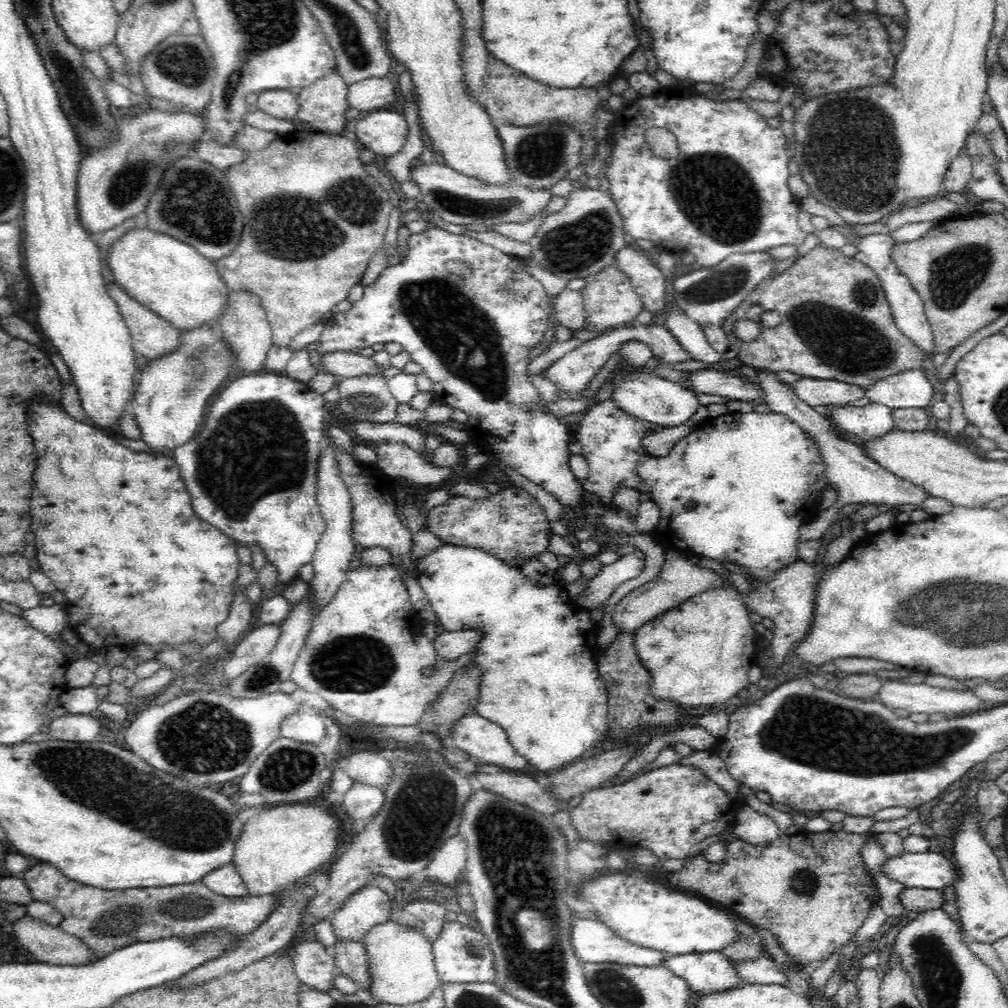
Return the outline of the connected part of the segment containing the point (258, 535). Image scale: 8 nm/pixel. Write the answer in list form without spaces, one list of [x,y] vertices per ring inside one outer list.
[[[260,372],[241,374],[228,381],[210,400],[206,416],[202,423],[202,428],[188,442],[173,448],[172,457],[176,461],[180,478],[186,485],[186,490],[190,495],[192,510],[196,517],[210,525],[216,527],[224,535],[250,548],[256,545],[262,549],[268,566],[276,568],[276,592],[295,582],[298,578],[299,570],[311,563],[313,554],[316,552],[317,542],[325,531],[324,519],[322,518],[316,494],[316,468],[318,468],[318,458],[322,450],[322,442],[327,434],[324,432],[324,410],[325,403],[323,395],[314,392],[307,384],[298,380],[292,380],[289,376],[279,376],[275,373]]]

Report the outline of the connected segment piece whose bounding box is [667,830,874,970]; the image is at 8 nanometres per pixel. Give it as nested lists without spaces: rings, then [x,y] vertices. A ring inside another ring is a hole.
[[[804,830],[794,833],[792,835],[781,835],[777,840],[774,840],[771,844],[766,846],[754,846],[748,842],[742,840],[736,840],[734,842],[725,843],[726,853],[725,857],[718,863],[712,863],[702,857],[702,854],[692,855],[686,861],[686,865],[682,871],[671,872],[668,877],[668,882],[674,884],[676,888],[684,888],[684,893],[691,893],[698,898],[702,898],[715,905],[718,908],[726,910],[734,915],[739,915],[745,918],[754,928],[764,930],[770,930],[772,938],[775,938],[778,942],[781,950],[788,956],[790,956],[791,966],[797,970],[802,970],[804,967],[810,965],[812,962],[827,960],[834,954],[838,948],[846,943],[850,942],[856,931],[862,926],[865,918],[868,914],[868,910],[871,908],[873,898],[874,885],[870,883],[870,879],[866,877],[866,869],[864,869],[864,861],[860,857],[860,846],[867,842],[866,833],[864,834],[846,834],[846,832],[839,831],[827,831],[822,833],[807,833]]]

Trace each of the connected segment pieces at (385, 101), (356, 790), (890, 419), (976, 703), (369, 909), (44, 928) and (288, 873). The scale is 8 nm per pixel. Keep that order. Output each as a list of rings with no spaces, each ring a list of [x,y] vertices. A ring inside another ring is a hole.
[[[360,80],[352,84],[346,94],[348,106],[356,108],[362,114],[369,111],[389,109],[390,104],[396,100],[394,86],[387,80]]]
[[[353,784],[343,797],[342,803],[348,817],[353,821],[370,822],[376,816],[386,800],[385,792],[364,784]]]
[[[871,402],[865,406],[840,406],[832,411],[832,418],[843,431],[850,432],[858,438],[874,438],[887,434],[894,426],[894,410],[885,404]]]
[[[886,676],[888,680],[884,680],[884,684],[879,690],[881,703],[888,709],[904,708],[907,712],[924,712],[924,714],[936,714],[943,712],[947,718],[969,715],[970,713],[982,712],[980,706],[984,703],[977,694],[973,693],[973,689],[952,690],[951,688],[938,688],[928,686],[926,683],[911,684],[906,683],[901,678],[892,680],[892,676]]]
[[[374,883],[360,889],[332,914],[335,938],[363,940],[371,928],[390,921],[393,902],[389,894]]]
[[[28,914],[10,920],[12,932],[16,935],[18,942],[38,960],[38,962],[46,962],[46,964],[54,964],[62,966],[71,964],[72,966],[80,966],[80,964],[92,964],[96,961],[96,957],[92,959],[92,951],[80,941],[80,939],[66,933],[58,926],[52,926],[37,918],[32,918]]]
[[[288,804],[288,806],[278,806],[268,808],[266,811],[258,813],[244,824],[242,833],[234,842],[234,852],[231,864],[236,867],[236,874],[240,875],[242,883],[248,889],[247,896],[264,896],[279,893],[282,888],[290,883],[298,881],[302,876],[310,874],[314,868],[319,868],[320,864],[335,860],[337,849],[341,842],[338,842],[338,822],[325,809],[324,805],[314,806],[314,804]]]

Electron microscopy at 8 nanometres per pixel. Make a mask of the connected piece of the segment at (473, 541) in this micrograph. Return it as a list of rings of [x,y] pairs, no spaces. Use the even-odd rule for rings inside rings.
[[[522,487],[492,493],[487,500],[452,496],[444,504],[429,509],[427,529],[448,544],[479,548],[518,568],[530,561],[533,554],[547,551],[551,534],[544,509]]]

